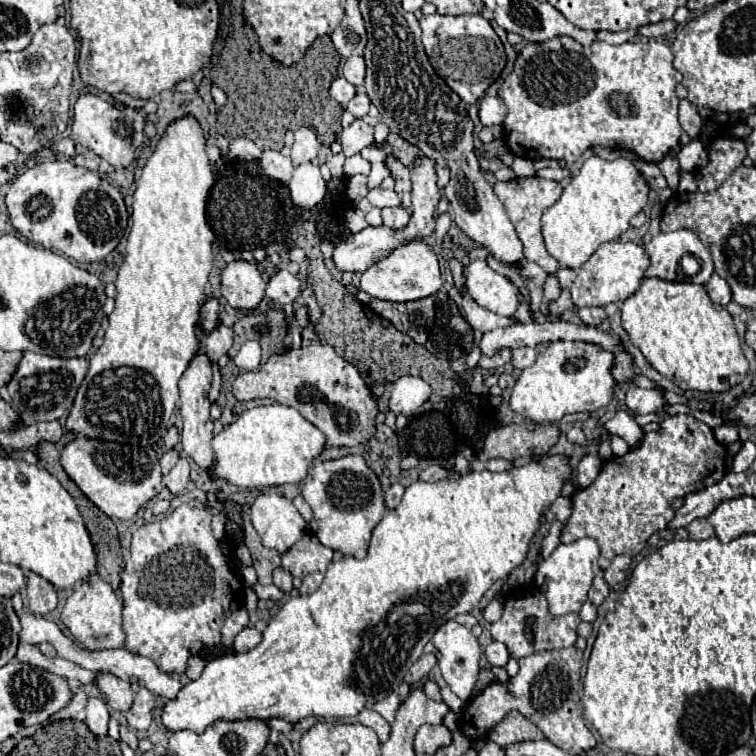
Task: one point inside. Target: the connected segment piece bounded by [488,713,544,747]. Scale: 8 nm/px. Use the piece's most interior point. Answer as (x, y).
(514, 728)

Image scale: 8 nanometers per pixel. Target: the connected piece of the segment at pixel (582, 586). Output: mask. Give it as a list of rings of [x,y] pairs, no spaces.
[[[584,537],[584,539],[578,539],[570,545],[558,545],[552,555],[548,559],[544,559],[540,565],[538,565],[538,571],[536,571],[536,585],[542,587],[546,599],[548,599],[548,607],[550,607],[550,613],[552,615],[568,615],[572,611],[580,611],[580,607],[584,605],[586,601],[586,595],[588,595],[588,589],[592,587],[592,579],[599,571],[598,566],[598,553],[599,547],[596,545],[594,539],[590,537]]]

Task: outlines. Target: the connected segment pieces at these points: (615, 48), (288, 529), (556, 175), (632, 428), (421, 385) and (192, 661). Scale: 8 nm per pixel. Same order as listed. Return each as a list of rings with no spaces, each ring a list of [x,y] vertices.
[[[622,31],[612,32],[612,43],[594,41],[588,49],[570,37],[556,37],[544,43],[528,43],[518,53],[514,71],[500,87],[500,99],[508,107],[508,117],[504,121],[506,145],[514,155],[530,159],[564,159],[574,163],[586,149],[606,145],[614,149],[630,149],[640,159],[658,163],[680,145],[684,131],[678,123],[680,99],[676,97],[676,85],[682,83],[682,75],[672,67],[674,57],[670,47],[656,39],[646,43],[620,43],[620,33]]]
[[[264,493],[264,495],[256,497],[256,501],[250,507],[250,519],[252,519],[254,529],[260,535],[262,545],[268,549],[276,549],[278,553],[288,551],[306,531],[306,521],[300,517],[300,513],[292,505],[292,501],[278,493]]]
[[[544,168],[537,172],[538,177],[545,179],[561,181],[567,177],[571,177],[571,172],[565,168]]]
[[[618,411],[608,423],[606,431],[610,435],[620,435],[624,441],[628,441],[630,447],[636,447],[640,443],[640,437],[644,437],[644,431],[636,425],[634,417],[626,411]]]
[[[404,375],[394,383],[388,405],[396,415],[404,413],[408,417],[408,415],[414,415],[428,401],[430,393],[432,391],[428,389],[426,381],[422,381],[420,377]]]
[[[198,655],[190,657],[190,659],[188,659],[188,669],[186,669],[188,679],[192,679],[192,681],[194,681],[194,679],[198,679],[198,677],[202,675],[204,667],[206,667],[206,661],[204,661],[204,659],[200,659]]]

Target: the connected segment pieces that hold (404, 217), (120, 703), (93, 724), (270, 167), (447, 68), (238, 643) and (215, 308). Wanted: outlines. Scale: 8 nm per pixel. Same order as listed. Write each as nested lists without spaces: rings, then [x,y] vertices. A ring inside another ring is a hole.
[[[386,207],[386,209],[382,209],[382,219],[384,219],[384,225],[386,227],[400,229],[400,227],[404,227],[408,223],[410,215],[402,207]]]
[[[100,673],[98,675],[98,681],[96,681],[100,693],[102,693],[102,699],[114,709],[114,711],[122,711],[126,713],[132,703],[134,703],[134,691],[130,687],[130,683],[118,679],[118,677],[112,677],[108,673]]]
[[[90,697],[86,705],[86,719],[84,719],[90,727],[90,731],[96,737],[102,737],[108,733],[108,707],[102,699]]]
[[[266,149],[266,151],[262,153],[260,163],[262,163],[264,173],[266,173],[270,179],[276,179],[276,181],[286,183],[286,185],[290,183],[292,173],[294,173],[294,165],[292,165],[292,161],[290,161],[288,157],[284,157],[284,155],[278,153],[278,151]]]
[[[480,13],[478,15],[424,15],[420,19],[422,27],[422,43],[428,53],[428,59],[436,73],[444,77],[454,93],[468,105],[474,105],[486,89],[502,75],[506,67],[506,53],[500,37],[492,29],[490,21],[486,21]]]
[[[246,627],[244,631],[240,631],[234,639],[234,651],[236,653],[244,653],[244,651],[250,651],[254,649],[258,643],[262,641],[262,633],[256,631],[254,627]]]
[[[208,299],[202,309],[200,309],[200,321],[202,321],[202,329],[212,331],[218,323],[218,315],[220,315],[220,305],[216,299]]]

